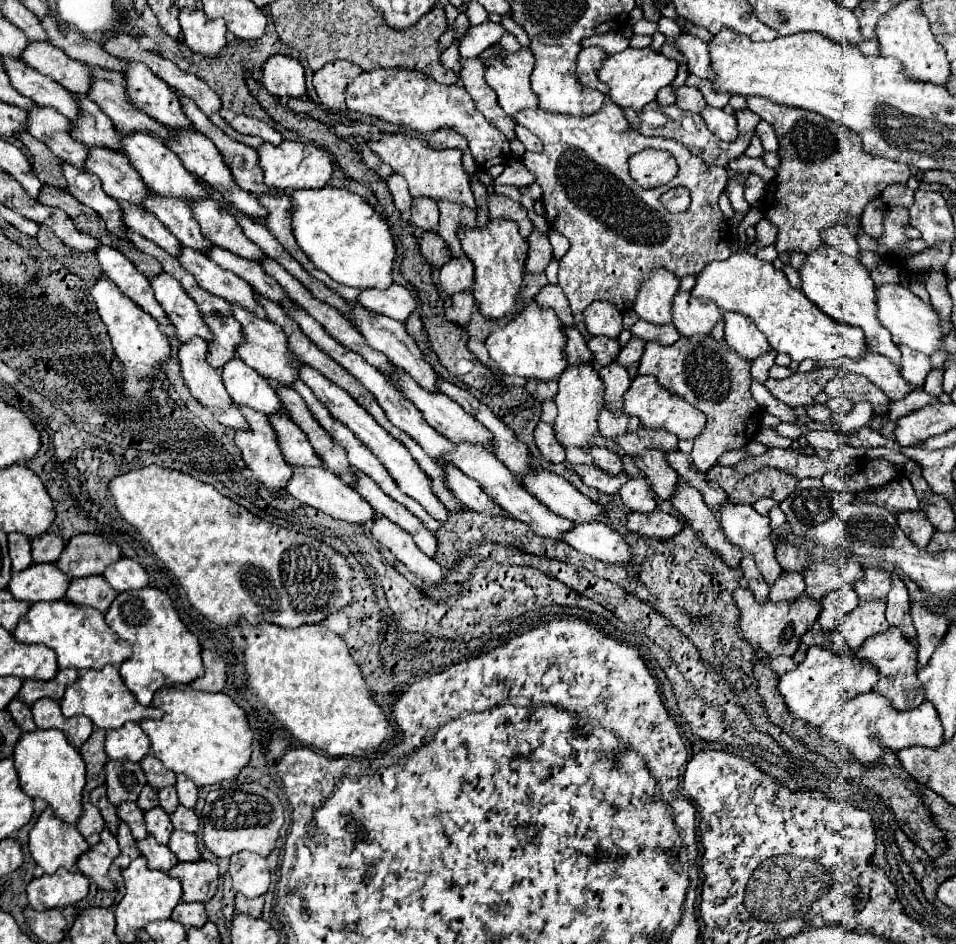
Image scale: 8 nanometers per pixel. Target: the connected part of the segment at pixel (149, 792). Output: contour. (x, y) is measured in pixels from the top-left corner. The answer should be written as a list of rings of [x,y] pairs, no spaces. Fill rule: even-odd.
[[[146,786],[142,792],[140,792],[140,798],[138,798],[138,802],[136,802],[144,812],[146,810],[152,810],[152,808],[156,808],[158,806],[158,792],[154,790],[154,788],[150,788],[150,786]]]

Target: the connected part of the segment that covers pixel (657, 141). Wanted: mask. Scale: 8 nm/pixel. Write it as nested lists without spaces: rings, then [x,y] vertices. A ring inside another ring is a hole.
[[[606,102],[596,114],[582,118],[534,108],[520,112],[520,116],[514,120],[536,134],[544,144],[540,154],[524,154],[522,162],[530,172],[536,174],[536,184],[540,184],[544,190],[542,200],[546,206],[548,224],[570,240],[570,250],[560,260],[560,288],[564,290],[574,316],[582,314],[584,308],[594,300],[612,302],[620,312],[630,310],[642,280],[658,266],[674,272],[678,278],[684,278],[688,274],[702,272],[702,268],[714,260],[726,260],[730,256],[728,222],[718,208],[718,198],[726,184],[726,170],[722,166],[706,166],[702,158],[694,156],[676,140],[640,136],[630,128],[622,108],[618,108],[614,102]],[[644,148],[662,148],[676,158],[678,174],[668,184],[646,190],[630,178],[628,158]],[[676,186],[686,186],[692,196],[690,208],[682,214],[670,214],[660,202],[660,196]]]

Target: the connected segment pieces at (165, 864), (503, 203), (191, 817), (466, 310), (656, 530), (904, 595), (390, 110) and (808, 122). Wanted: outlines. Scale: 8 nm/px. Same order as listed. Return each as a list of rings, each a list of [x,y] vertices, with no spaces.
[[[148,836],[144,840],[140,840],[138,844],[138,850],[148,858],[148,866],[152,870],[162,870],[162,872],[168,872],[174,864],[178,864],[178,858],[168,850],[168,846],[160,846],[154,836]]]
[[[490,194],[488,196],[488,210],[492,218],[508,218],[518,222],[520,226],[520,234],[524,238],[528,238],[528,234],[532,232],[532,222],[526,216],[526,208],[520,202],[514,202],[502,194]]]
[[[178,806],[178,810],[174,814],[170,814],[172,818],[172,824],[176,830],[184,830],[184,832],[190,832],[190,834],[196,834],[198,832],[198,816],[194,814],[194,810],[190,808],[184,808],[184,806]]]
[[[470,290],[456,292],[452,296],[452,304],[446,308],[446,318],[452,322],[458,322],[460,326],[466,326],[470,322],[470,316],[474,312],[474,296]]]
[[[660,510],[646,512],[646,514],[626,512],[626,518],[628,518],[626,526],[630,532],[636,532],[636,534],[648,536],[648,538],[662,538],[662,540],[672,538],[684,526],[676,516],[660,512]]]
[[[892,572],[890,574],[890,592],[886,596],[886,604],[888,604],[888,610],[886,610],[886,618],[888,618],[888,624],[892,626],[898,626],[904,636],[916,644],[916,628],[912,624],[912,618],[910,618],[910,602],[908,602],[908,590],[902,582],[902,578]]]
[[[382,68],[358,74],[348,84],[346,92],[346,106],[360,114],[370,114],[382,118],[386,122],[410,126],[416,132],[434,132],[438,128],[450,126],[458,130],[470,142],[470,152],[478,164],[478,168],[488,170],[494,164],[504,164],[510,154],[508,138],[494,128],[482,112],[476,110],[470,94],[460,86],[446,86],[434,82],[420,70],[406,70],[406,68]]]
[[[748,96],[746,104],[752,112],[762,116],[762,120],[772,124],[780,140],[778,156],[782,164],[764,204],[764,216],[778,228],[778,252],[800,250],[808,254],[816,250],[822,244],[820,232],[836,222],[846,222],[850,232],[856,234],[864,206],[878,198],[886,186],[906,184],[910,178],[906,164],[866,154],[860,136],[844,124],[804,108],[774,104],[762,96]]]

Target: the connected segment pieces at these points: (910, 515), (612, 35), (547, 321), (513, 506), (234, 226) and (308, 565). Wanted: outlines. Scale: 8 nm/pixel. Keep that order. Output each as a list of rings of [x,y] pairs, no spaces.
[[[920,510],[902,512],[902,516],[898,516],[898,524],[918,548],[924,548],[934,534],[934,526],[928,522],[928,518]]]
[[[608,32],[604,36],[592,36],[592,38],[582,40],[581,46],[598,46],[606,54],[614,54],[614,52],[624,50],[628,46],[628,40],[620,32]]]
[[[534,300],[524,304],[524,308],[504,326],[496,328],[486,338],[486,348],[490,358],[498,364],[504,374],[516,374],[524,378],[538,378],[538,380],[554,380],[560,378],[564,368],[568,366],[564,348],[566,348],[566,334],[562,330],[562,322],[550,308],[542,308]]]
[[[456,444],[456,450],[448,456],[450,462],[460,468],[466,476],[474,478],[478,484],[482,484],[484,492],[490,494],[500,506],[502,510],[506,510],[506,514],[510,514],[512,518],[516,520],[522,520],[526,522],[538,536],[544,536],[544,538],[552,538],[552,540],[562,540],[562,536],[574,526],[570,520],[550,512],[542,502],[538,502],[536,496],[532,496],[522,484],[520,480],[488,450],[476,446],[476,444]]]
[[[198,200],[196,204],[190,204],[194,218],[198,220],[202,232],[206,232],[206,236],[220,248],[226,248],[228,252],[234,252],[236,256],[254,260],[254,262],[262,262],[266,260],[266,254],[254,244],[250,242],[240,224],[236,222],[236,218],[222,208],[216,200]]]
[[[150,464],[142,470],[116,476],[110,482],[108,498],[116,504],[120,516],[150,542],[154,554],[176,574],[190,604],[214,624],[234,626],[240,618],[246,618],[250,624],[264,620],[284,628],[298,628],[304,624],[318,624],[354,602],[350,584],[354,578],[352,566],[338,550],[324,546],[318,540],[314,544],[312,536],[254,516],[246,508],[216,492],[210,484],[204,484],[180,470]]]

